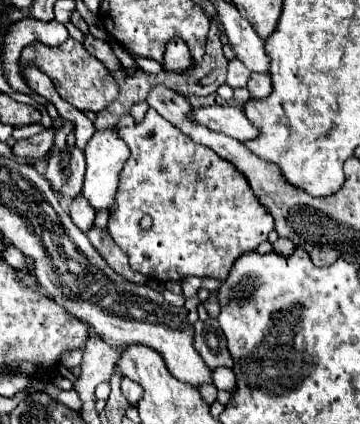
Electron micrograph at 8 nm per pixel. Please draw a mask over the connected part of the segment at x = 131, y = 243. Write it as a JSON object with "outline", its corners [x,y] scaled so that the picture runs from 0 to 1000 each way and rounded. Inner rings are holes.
{"outline":[[[414,257],[403,281],[386,290],[364,271],[347,271],[325,290],[325,304],[336,328],[358,342],[364,370],[331,408],[331,441],[303,507],[303,550],[353,597],[358,625],[375,639],[447,667],[464,667],[469,658],[503,663],[531,649],[625,658],[658,601],[708,587],[742,564],[758,540],[758,507],[708,465],[681,413],[664,408],[647,384],[614,375],[581,347],[536,337],[514,314],[503,314],[425,257]],[[442,389],[458,389],[464,403],[447,408]],[[397,507],[425,512],[425,531],[414,540],[386,535]]]}

